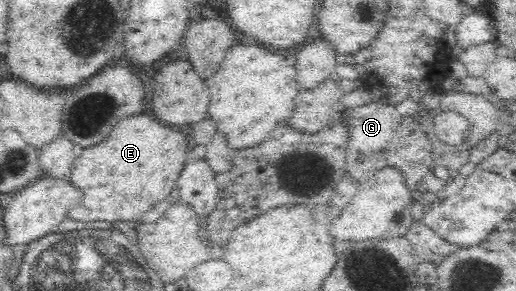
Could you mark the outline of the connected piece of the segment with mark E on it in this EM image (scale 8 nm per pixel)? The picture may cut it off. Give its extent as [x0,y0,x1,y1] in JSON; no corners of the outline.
[68,114,191,220]

